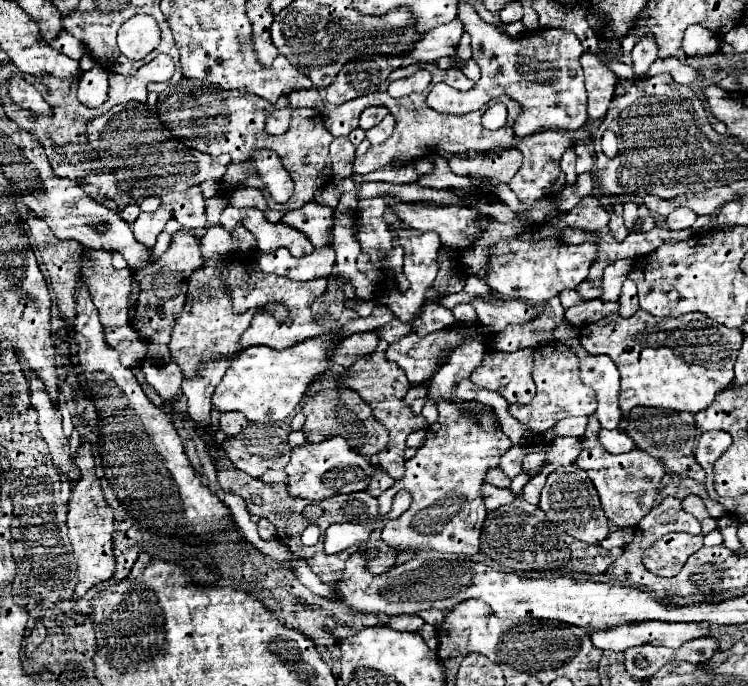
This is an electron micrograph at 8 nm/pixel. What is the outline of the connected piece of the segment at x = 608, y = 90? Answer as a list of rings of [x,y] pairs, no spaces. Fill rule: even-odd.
[[[584,52],[580,58],[580,64],[584,68],[586,76],[586,92],[588,92],[588,116],[590,118],[604,118],[608,104],[614,94],[616,76],[598,60],[598,56]]]

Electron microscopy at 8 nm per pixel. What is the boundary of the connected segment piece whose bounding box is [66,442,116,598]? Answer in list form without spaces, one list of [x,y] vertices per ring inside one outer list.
[[[84,442],[78,448],[76,462],[78,462],[78,468],[80,468],[80,478],[72,486],[66,526],[68,526],[68,536],[70,536],[70,542],[72,542],[72,548],[74,548],[74,556],[76,556],[76,562],[78,562],[78,572],[80,572],[80,582],[76,586],[74,598],[82,598],[92,586],[108,580],[114,572],[114,564],[116,564],[116,558],[114,558],[114,552],[112,552],[114,512],[108,506],[108,502],[104,500],[100,480],[94,472],[94,464],[90,464],[90,470],[86,470],[88,468],[86,462],[94,462],[90,442]]]

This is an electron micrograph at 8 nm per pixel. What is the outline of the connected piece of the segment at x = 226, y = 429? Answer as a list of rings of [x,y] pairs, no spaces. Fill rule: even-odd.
[[[222,412],[218,418],[218,428],[228,436],[238,436],[244,428],[248,426],[246,416],[242,416],[242,412]]]

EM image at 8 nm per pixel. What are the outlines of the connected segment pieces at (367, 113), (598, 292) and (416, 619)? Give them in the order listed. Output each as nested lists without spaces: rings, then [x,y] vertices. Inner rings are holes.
[[[372,106],[372,108],[366,108],[360,116],[360,128],[362,130],[368,130],[372,126],[376,126],[378,122],[382,122],[382,118],[386,116],[386,108],[384,106]]]
[[[586,280],[576,288],[576,292],[580,296],[580,302],[588,302],[588,300],[596,300],[596,298],[602,296],[602,286],[594,286]]]
[[[390,616],[390,618],[384,620],[384,626],[392,628],[392,630],[412,630],[412,632],[416,632],[422,624],[424,624],[424,620],[420,616]]]

